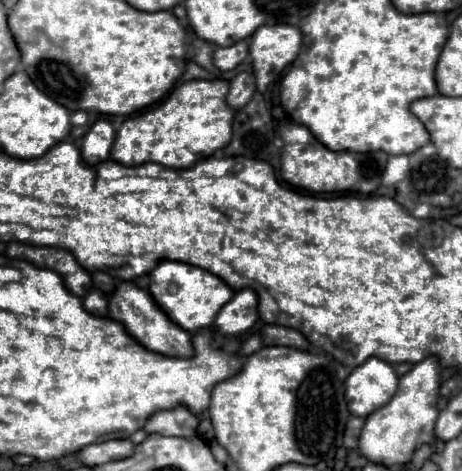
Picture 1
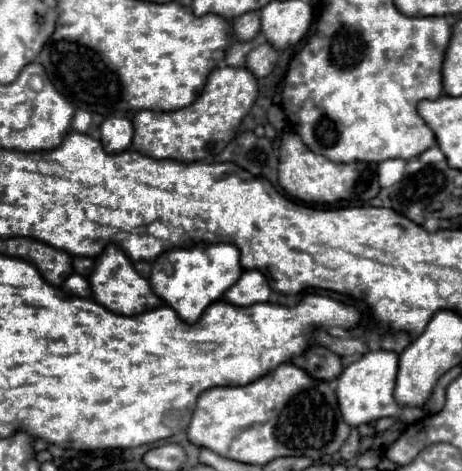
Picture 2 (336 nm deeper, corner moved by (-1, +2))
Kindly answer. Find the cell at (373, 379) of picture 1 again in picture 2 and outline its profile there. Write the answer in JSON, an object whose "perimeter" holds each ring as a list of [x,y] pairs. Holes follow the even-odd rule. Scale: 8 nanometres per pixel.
{"perimeter":[[[375,350],[375,352],[367,352],[361,360],[349,364],[349,366],[341,372],[341,376],[337,378],[339,410],[341,410],[341,414],[343,414],[343,420],[347,420],[347,424],[349,424],[351,428],[357,428],[359,424],[375,422],[375,420],[385,418],[385,416],[397,416],[397,418],[401,418],[405,424],[415,424],[417,420],[423,418],[423,414],[405,414],[407,410],[401,408],[401,406],[395,402],[395,398],[393,398],[397,360],[399,360],[399,356],[397,356],[395,352]]]}

